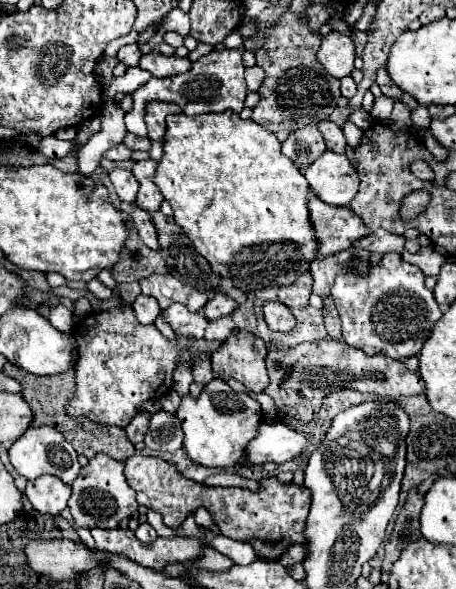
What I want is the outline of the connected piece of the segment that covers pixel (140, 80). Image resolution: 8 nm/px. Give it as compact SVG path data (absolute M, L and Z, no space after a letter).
M128 68L124 76L120 78L112 78L110 86L108 86L108 92L114 96L116 92L124 92L124 94L132 94L136 92L140 86L144 86L152 76L148 72L144 72L142 68Z

